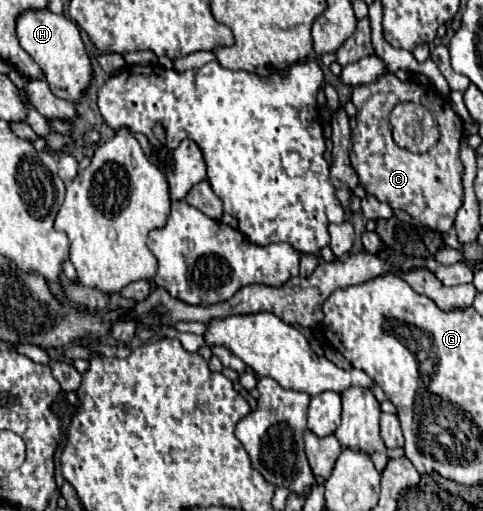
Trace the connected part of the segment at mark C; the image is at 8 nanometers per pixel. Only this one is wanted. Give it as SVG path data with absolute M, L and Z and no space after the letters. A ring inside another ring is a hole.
M393 73L383 75L375 83L357 85L353 89L351 101L357 107L357 127L353 129L353 149L351 149L351 165L359 175L359 185L379 201L391 205L395 211L405 211L419 223L439 233L445 233L453 227L457 209L463 203L463 185L461 173L463 165L459 159L459 147L463 139L463 121L453 111L449 99L443 99L429 91L419 81L399 81ZM397 103L421 103L427 105L435 115L441 137L435 147L427 153L411 153L401 149L393 137L389 127L389 113Z

